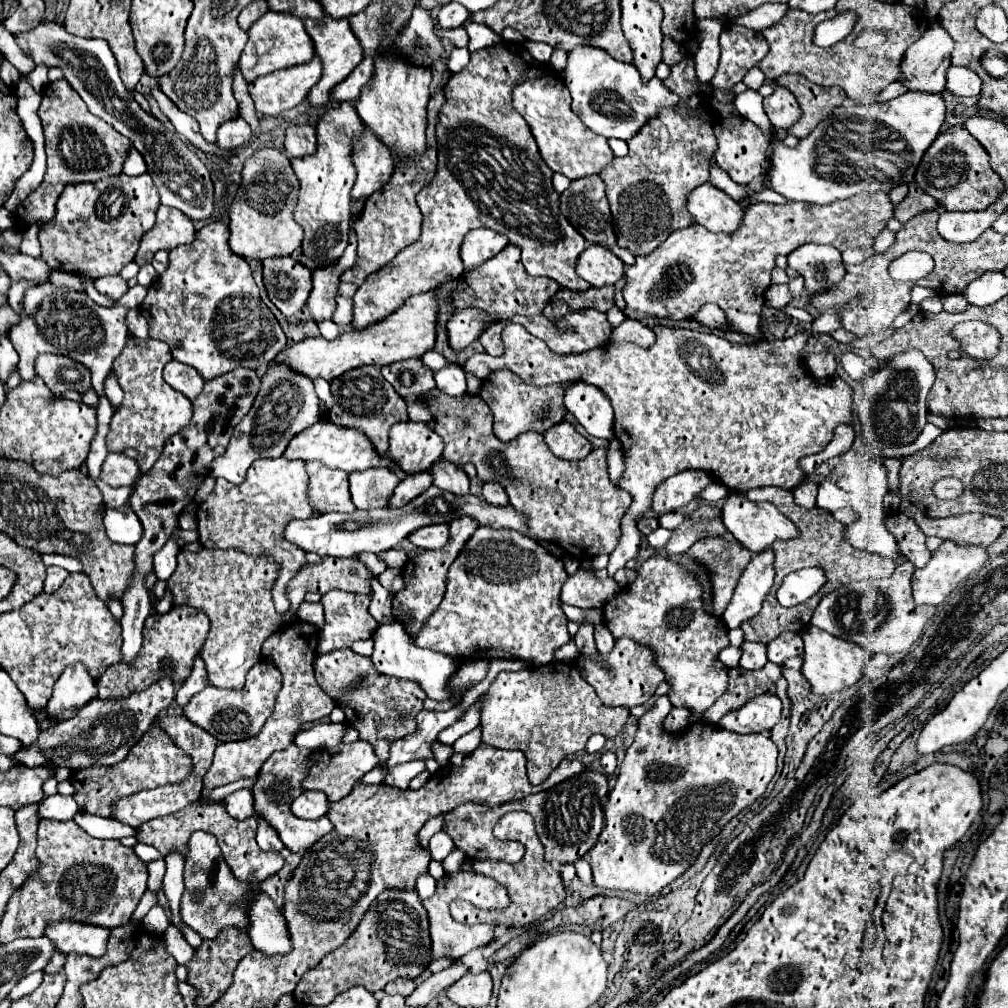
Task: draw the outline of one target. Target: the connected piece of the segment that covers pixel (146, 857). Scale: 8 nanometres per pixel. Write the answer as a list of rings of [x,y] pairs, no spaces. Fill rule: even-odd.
[[[136,844],[134,846],[134,852],[140,856],[140,860],[144,860],[146,864],[148,862],[152,862],[152,860],[162,860],[162,854],[154,848],[154,846],[150,846],[150,844]]]

